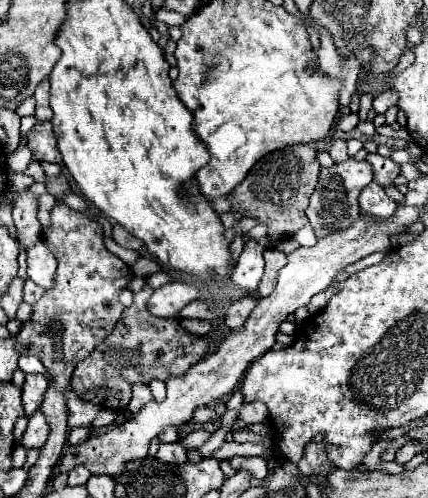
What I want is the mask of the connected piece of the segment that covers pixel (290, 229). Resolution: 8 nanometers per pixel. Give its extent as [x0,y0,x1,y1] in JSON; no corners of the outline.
[227,145,319,235]

